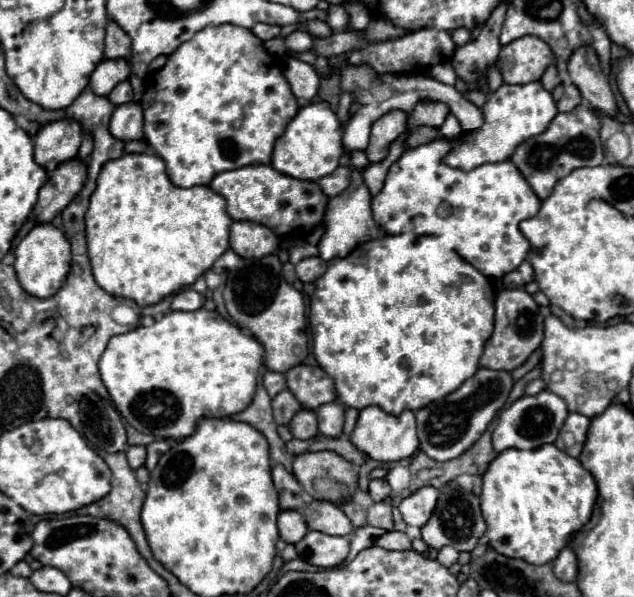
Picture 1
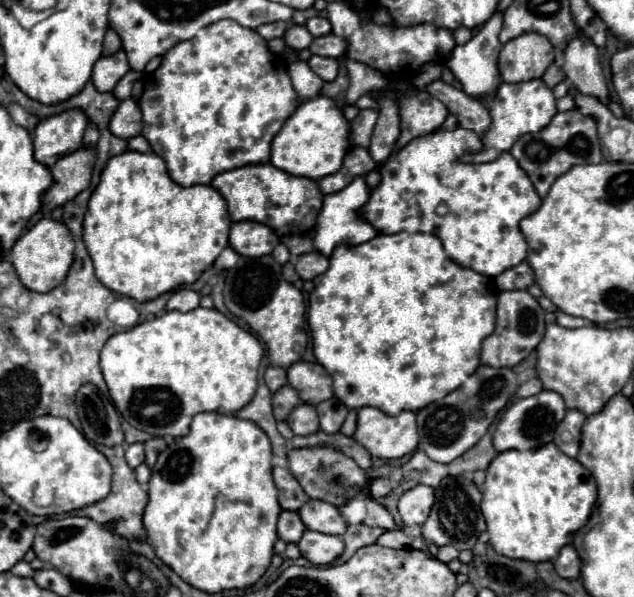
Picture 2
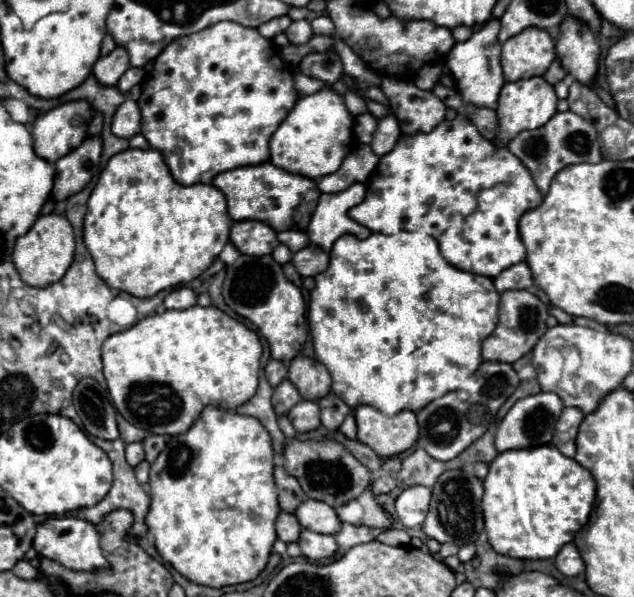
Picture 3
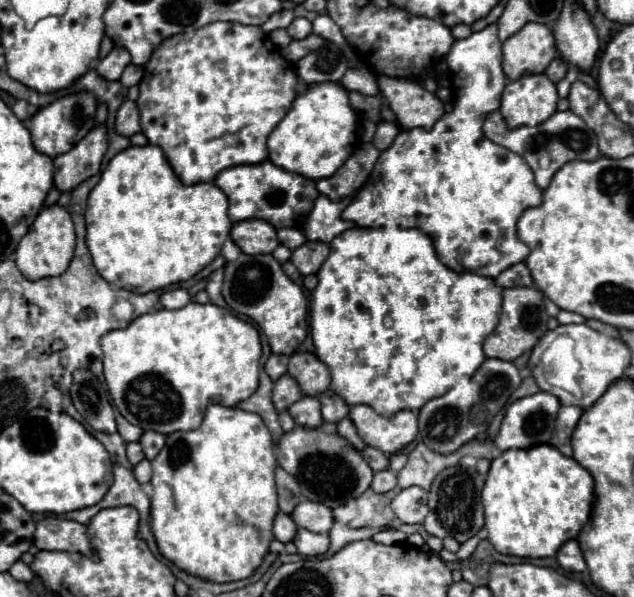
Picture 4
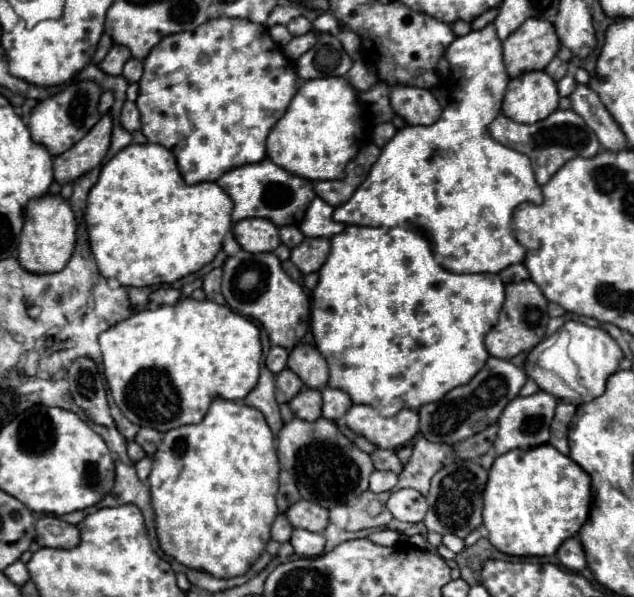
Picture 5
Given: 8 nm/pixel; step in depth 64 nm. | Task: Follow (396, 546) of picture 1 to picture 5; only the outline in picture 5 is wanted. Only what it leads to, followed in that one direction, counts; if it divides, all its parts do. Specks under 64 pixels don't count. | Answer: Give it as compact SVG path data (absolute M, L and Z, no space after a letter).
M386 528L386 530L376 530L376 532L372 532L368 538L370 538L374 544L380 544L380 546L392 546L392 544L396 544L396 542L400 540L400 532Z

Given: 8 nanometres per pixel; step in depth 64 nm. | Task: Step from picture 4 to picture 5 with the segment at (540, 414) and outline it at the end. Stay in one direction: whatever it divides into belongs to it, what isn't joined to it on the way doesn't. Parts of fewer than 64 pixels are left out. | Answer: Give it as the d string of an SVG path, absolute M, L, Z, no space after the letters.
M536 392L534 396L518 396L514 398L498 418L498 436L494 448L498 454L504 454L514 448L534 448L546 444L550 438L550 424L556 412L558 400L548 392Z

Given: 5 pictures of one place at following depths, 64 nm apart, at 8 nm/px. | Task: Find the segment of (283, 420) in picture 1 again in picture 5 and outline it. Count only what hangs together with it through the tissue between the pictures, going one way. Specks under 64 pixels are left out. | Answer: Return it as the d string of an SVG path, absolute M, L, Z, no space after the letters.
M282 370L276 376L276 402L278 404L290 402L302 388L304 386L302 386L300 378L296 378L296 374L292 374L290 370Z

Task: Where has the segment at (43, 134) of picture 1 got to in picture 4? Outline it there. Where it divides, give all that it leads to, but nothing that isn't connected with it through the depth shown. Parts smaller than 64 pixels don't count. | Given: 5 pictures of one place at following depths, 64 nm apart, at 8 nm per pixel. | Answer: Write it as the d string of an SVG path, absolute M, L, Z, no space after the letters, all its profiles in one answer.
M78 92L78 94L58 98L56 102L38 110L30 120L30 134L32 134L34 148L40 154L46 154L50 158L56 158L60 154L66 154L68 150L72 150L74 144L78 144L94 128L96 106L98 106L98 102L92 94Z

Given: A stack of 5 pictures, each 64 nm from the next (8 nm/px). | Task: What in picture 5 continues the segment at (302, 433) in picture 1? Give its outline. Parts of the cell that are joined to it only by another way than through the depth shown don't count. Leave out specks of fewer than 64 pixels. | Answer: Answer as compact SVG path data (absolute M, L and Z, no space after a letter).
M302 388L300 394L296 398L292 398L290 408L294 412L296 418L306 420L306 422L316 422L322 414L322 398L320 398L320 390L308 390Z

